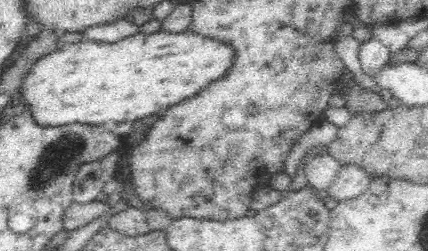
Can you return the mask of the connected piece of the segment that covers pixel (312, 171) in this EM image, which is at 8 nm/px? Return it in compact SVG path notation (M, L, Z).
M321 150L310 153L304 162L304 174L308 185L316 190L327 190L342 168L335 158Z

